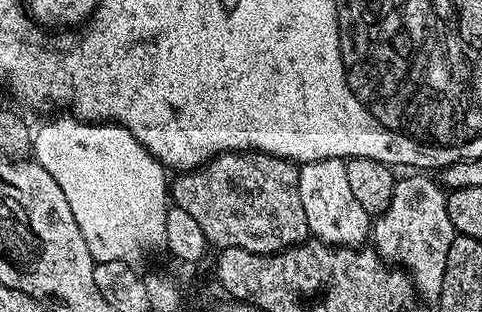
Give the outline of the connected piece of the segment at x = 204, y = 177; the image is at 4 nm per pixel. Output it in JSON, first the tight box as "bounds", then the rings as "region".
{"bounds":[170,153,310,253],"region":[[[220,153],[198,169],[181,172],[177,176],[180,178],[171,182],[170,197],[175,208],[188,212],[198,227],[202,227],[202,235],[206,235],[209,246],[217,250],[242,247],[251,253],[280,253],[291,245],[304,244],[310,237],[306,211],[302,211],[302,195],[298,191],[299,174],[293,162],[268,153]]]}

